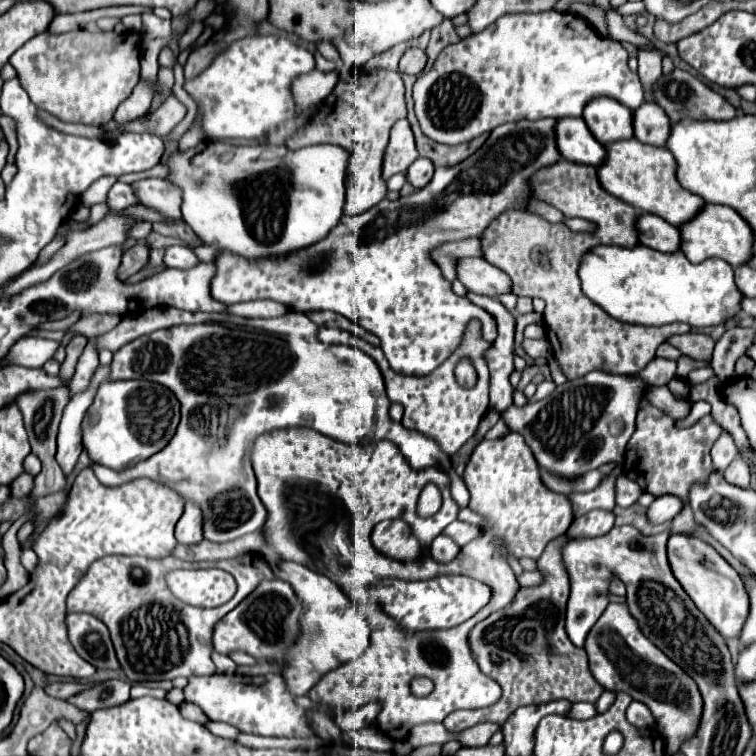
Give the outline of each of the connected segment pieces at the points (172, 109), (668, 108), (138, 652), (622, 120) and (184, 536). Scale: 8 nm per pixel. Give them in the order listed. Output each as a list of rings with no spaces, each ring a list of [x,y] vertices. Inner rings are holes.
[[[169,96],[161,106],[159,106],[159,110],[155,112],[155,114],[151,114],[151,118],[147,120],[147,122],[141,122],[141,120],[133,120],[133,122],[127,122],[125,126],[121,126],[121,128],[125,128],[125,130],[129,130],[129,132],[141,132],[141,134],[155,134],[155,136],[159,136],[159,138],[165,138],[183,118],[185,118],[185,114],[187,114],[187,108],[175,98],[175,96]]]
[[[675,68],[671,74],[661,74],[661,78],[657,80],[657,86],[653,90],[653,98],[655,102],[665,110],[665,114],[669,116],[671,122],[679,122],[683,118],[697,118],[697,120],[731,120],[737,116],[735,108],[717,92],[709,90],[701,80],[697,80],[695,76],[691,76],[685,70]]]
[[[105,556],[101,560],[95,560],[85,578],[81,578],[79,584],[69,592],[67,612],[93,614],[109,628],[117,660],[131,682],[215,674],[215,664],[211,660],[211,636],[215,624],[247,594],[251,594],[261,580],[275,578],[275,570],[265,560],[259,560],[259,564],[265,568],[257,568],[255,562],[241,564],[239,560],[183,562],[173,556],[161,560],[149,560],[143,556]],[[179,568],[221,568],[235,578],[237,592],[229,600],[229,604],[217,608],[195,608],[181,604],[181,600],[173,596],[165,582],[165,574]]]
[[[593,98],[585,104],[583,120],[601,144],[633,138],[633,112],[613,98]]]
[[[185,502],[185,512],[175,526],[175,538],[179,544],[199,544],[203,540],[203,516],[193,502]]]

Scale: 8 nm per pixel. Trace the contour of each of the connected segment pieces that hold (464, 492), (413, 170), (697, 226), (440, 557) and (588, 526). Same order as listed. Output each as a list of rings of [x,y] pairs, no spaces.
[[[451,468],[449,470],[453,482],[451,482],[451,494],[453,494],[453,500],[459,504],[459,508],[465,508],[469,504],[469,490],[465,486],[465,482],[455,474],[455,470]]]
[[[417,158],[405,172],[407,176],[407,182],[413,186],[413,188],[423,188],[429,184],[429,180],[433,178],[433,162],[429,162],[427,158]]]
[[[705,202],[695,218],[681,224],[679,232],[681,232],[679,250],[693,264],[703,262],[705,258],[721,258],[721,260],[729,262],[731,266],[741,266],[753,254],[753,244],[755,244],[753,232],[749,228],[749,224],[729,206],[717,206],[717,204],[707,204]]]
[[[440,534],[431,544],[431,556],[437,562],[451,562],[459,552],[459,546],[444,534]]]
[[[591,510],[589,514],[579,516],[571,528],[567,530],[567,534],[571,538],[583,538],[583,536],[599,536],[605,534],[607,530],[613,528],[613,512],[605,512],[605,510]]]

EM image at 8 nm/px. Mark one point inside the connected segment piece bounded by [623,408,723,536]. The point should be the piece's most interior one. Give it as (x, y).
(663, 459)

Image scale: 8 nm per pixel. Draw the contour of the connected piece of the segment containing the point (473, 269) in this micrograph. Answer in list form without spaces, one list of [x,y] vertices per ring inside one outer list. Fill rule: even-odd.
[[[463,258],[457,262],[457,280],[469,292],[485,294],[491,298],[503,292],[511,292],[509,276],[505,276],[495,266],[489,266],[489,262],[483,258]]]

